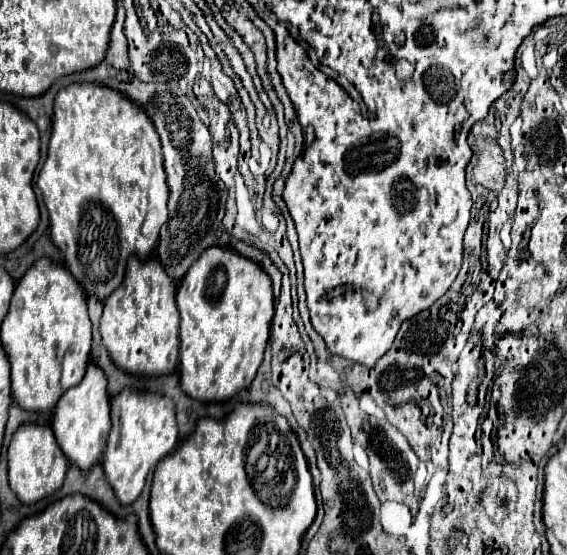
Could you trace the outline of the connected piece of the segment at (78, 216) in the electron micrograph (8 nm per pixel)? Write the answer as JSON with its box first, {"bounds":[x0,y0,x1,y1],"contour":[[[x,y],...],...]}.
{"bounds":[38,84,168,298],"contour":[[[70,84],[54,102],[52,136],[48,158],[38,174],[38,188],[50,214],[52,242],[62,250],[66,268],[86,294],[108,298],[124,280],[130,256],[148,260],[156,248],[160,226],[168,218],[168,184],[164,174],[162,146],[148,114],[124,94],[98,84]]]}

